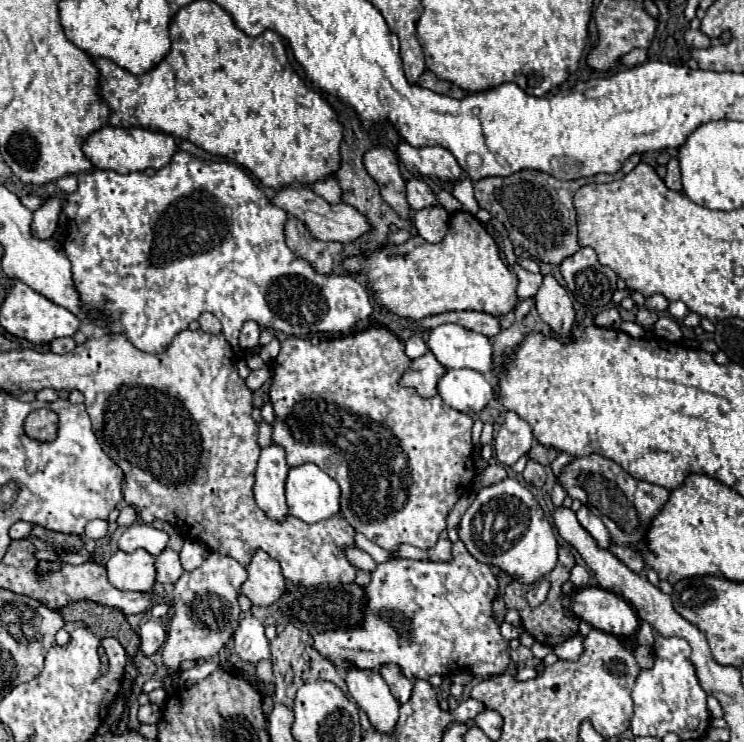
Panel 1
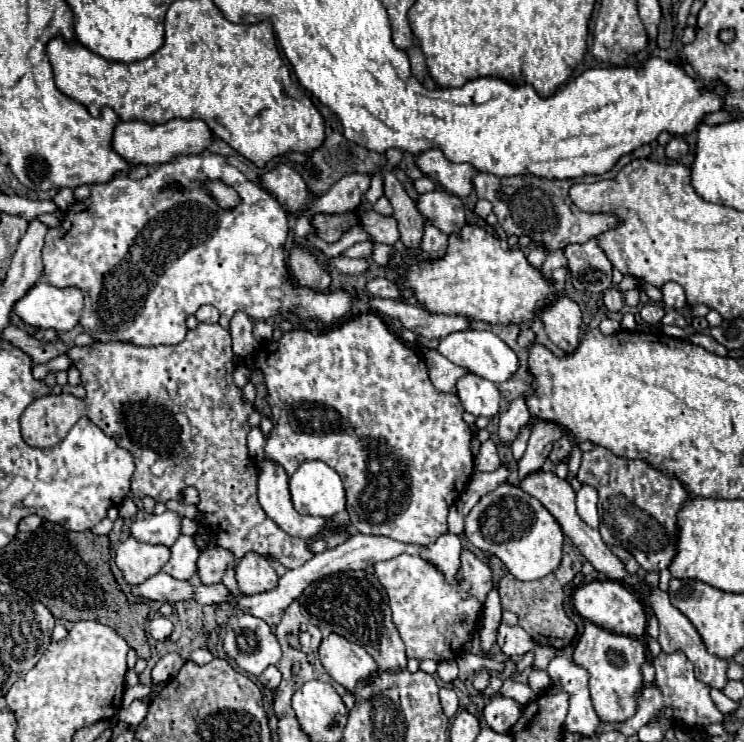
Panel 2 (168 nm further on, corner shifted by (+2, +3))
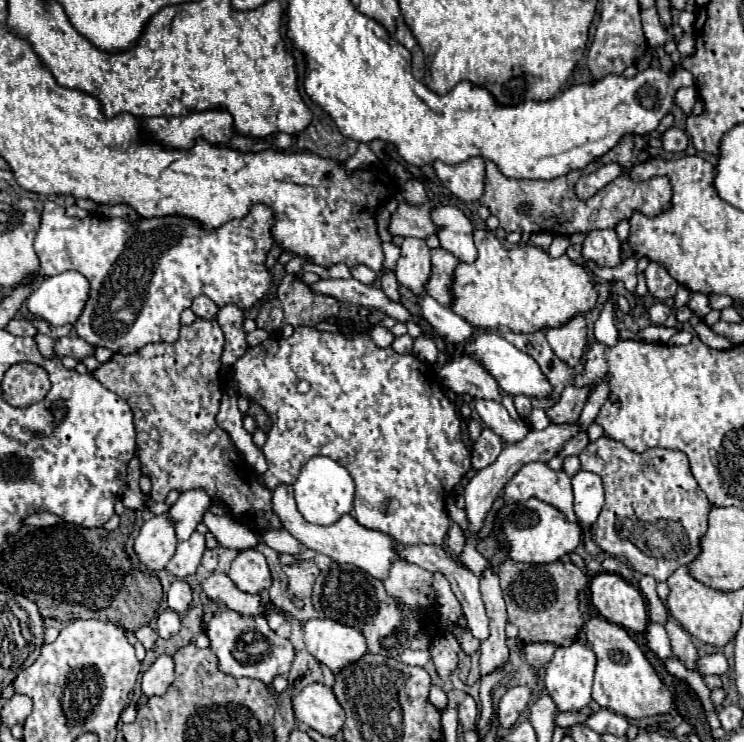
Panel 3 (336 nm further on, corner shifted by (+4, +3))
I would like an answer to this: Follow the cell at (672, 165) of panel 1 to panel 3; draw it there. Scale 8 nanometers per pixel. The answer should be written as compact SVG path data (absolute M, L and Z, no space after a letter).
M672 127L672 129L668 129L662 135L662 143L664 143L666 151L670 151L670 153L682 153L688 147L688 135L682 129Z

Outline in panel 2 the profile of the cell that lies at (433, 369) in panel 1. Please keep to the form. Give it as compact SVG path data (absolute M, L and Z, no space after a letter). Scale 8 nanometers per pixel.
M430 349L426 351L424 355L426 359L426 367L428 367L428 373L430 373L430 381L434 383L434 387L438 391L444 391L444 393L456 393L456 381L462 377L462 375L468 375L470 371L466 371L464 367L458 367L454 365L452 361L448 361L444 355L440 355L436 349Z

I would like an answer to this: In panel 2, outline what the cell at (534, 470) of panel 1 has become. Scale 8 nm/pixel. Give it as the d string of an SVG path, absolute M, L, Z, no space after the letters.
M538 421L532 427L528 449L524 457L518 461L518 477L524 479L528 473L538 471L542 463L548 459L554 441L558 441L562 435L566 435L566 429L562 425L550 421Z

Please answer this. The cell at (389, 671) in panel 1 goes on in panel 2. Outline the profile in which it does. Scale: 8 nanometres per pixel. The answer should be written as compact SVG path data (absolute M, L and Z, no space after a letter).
M340 571L330 573L324 577L324 591L322 579L310 583L304 593L300 595L302 615L318 625L326 633L338 633L352 643L362 645L372 659L378 663L380 669L398 669L406 665L404 643L392 623L388 599L384 587L378 579L366 571Z

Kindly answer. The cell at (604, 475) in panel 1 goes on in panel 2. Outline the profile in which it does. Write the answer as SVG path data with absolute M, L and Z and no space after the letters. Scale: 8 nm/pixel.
M594 447L582 455L578 481L598 489L598 509L602 523L598 527L608 545L620 545L630 551L642 569L668 569L678 553L678 511L690 499L690 493L676 477L650 467L642 459L622 459L610 449Z

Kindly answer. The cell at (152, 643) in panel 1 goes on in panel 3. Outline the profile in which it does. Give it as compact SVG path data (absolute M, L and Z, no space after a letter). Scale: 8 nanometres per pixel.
M162 611L158 615L158 621L156 621L156 633L162 637L162 639L168 639L172 635L176 635L180 631L180 619L178 619L178 613L174 611Z

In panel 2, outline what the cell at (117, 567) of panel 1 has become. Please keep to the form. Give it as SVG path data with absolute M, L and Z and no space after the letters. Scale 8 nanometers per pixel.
M134 537L120 543L116 551L116 565L122 569L124 579L132 585L144 583L148 577L160 573L168 559L170 559L168 547L142 543Z

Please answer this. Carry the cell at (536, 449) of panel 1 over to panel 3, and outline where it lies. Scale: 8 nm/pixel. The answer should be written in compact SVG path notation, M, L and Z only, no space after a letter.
M578 433L578 435L574 435L570 441L564 443L564 447L562 447L562 451L558 453L558 457L560 457L560 459L566 459L568 455L580 455L580 451L582 451L586 445L588 445L588 435L586 435L586 433Z

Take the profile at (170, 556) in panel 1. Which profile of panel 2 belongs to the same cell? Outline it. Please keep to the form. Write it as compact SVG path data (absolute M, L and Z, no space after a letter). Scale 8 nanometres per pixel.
M180 535L178 541L170 549L172 549L172 557L164 565L162 571L180 579L180 581L188 581L196 573L196 561L200 555L200 549L196 547L194 537L192 535Z

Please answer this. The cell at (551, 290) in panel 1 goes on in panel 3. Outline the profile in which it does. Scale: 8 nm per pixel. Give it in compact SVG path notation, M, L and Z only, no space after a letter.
M574 315L560 327L546 329L546 339L552 351L570 367L576 367L586 347L586 321L582 315Z

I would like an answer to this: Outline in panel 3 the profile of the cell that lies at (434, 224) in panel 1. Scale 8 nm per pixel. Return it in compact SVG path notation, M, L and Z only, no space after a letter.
M444 247L430 249L430 255L432 255L432 273L424 287L424 293L432 295L440 305L448 305L452 299L448 287L452 283L452 271L454 271L458 259Z

